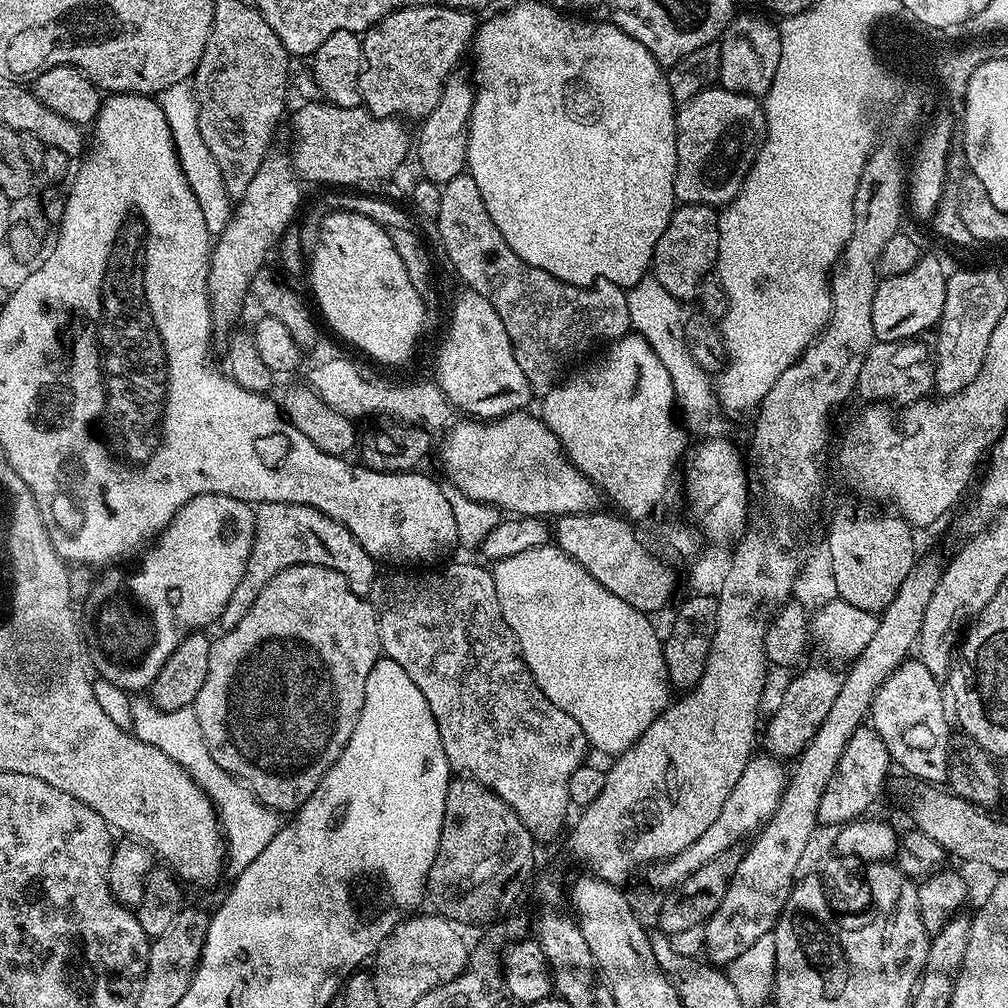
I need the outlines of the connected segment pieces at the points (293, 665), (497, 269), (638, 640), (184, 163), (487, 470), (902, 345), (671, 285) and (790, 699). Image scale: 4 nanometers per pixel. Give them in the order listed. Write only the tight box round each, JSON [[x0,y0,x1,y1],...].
[[194,564,382,814],[434,174,632,398],[491,546,670,754],[158,82,234,234],[438,410,597,518],[856,339,936,406],[650,204,720,302],[762,664,844,758]]

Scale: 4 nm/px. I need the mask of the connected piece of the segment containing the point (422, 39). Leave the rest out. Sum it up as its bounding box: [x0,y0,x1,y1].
[360,2,478,122]

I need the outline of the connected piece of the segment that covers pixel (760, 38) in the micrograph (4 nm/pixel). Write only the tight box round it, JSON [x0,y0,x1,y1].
[718,14,782,98]

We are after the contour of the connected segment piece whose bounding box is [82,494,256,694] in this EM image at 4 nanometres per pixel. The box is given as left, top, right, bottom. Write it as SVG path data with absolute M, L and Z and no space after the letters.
M202 494L198 498L186 501L186 503L178 509L174 514L174 518L164 528L164 531L157 535L147 551L139 557L139 560L141 559L140 565L138 565L133 572L123 572L123 570L120 569L123 567L120 566L112 566L107 570L101 571L104 573L102 573L101 576L99 573L99 575L95 577L92 587L89 588L86 593L86 599L88 599L88 601L84 604L84 612L82 608L82 620L86 625L86 656L94 672L94 667L96 667L97 673L95 672L95 675L101 680L112 683L127 694L140 694L143 693L140 692L143 688L144 691L151 689L154 678L158 674L158 670L162 670L162 666L166 666L166 658L170 658L170 654L174 654L174 650L184 641L184 637L193 630L207 629L207 624L215 625L217 621L219 621L222 610L226 610L226 602L230 602L234 590L238 590L238 582L242 582L242 574L248 568L248 559L250 558L250 550L252 549L252 536L255 532L256 513L251 503L239 500L238 498L230 498L229 496Z

